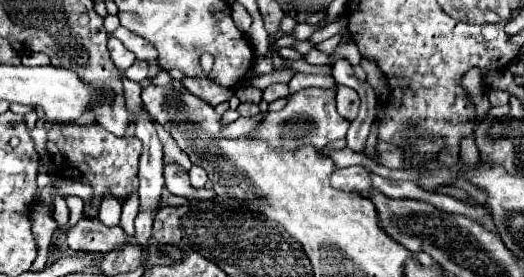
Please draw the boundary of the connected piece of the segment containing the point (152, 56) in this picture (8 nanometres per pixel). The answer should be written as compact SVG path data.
M122 26L114 32L114 36L116 36L118 40L122 40L122 44L124 44L130 52L134 52L138 60L148 62L148 78L154 78L154 76L162 70L162 66L160 66L160 62L158 62L158 52L156 52L156 48L154 48L150 42L146 42L144 38L140 38L138 34L134 34L134 32L130 32L130 30L122 28Z

